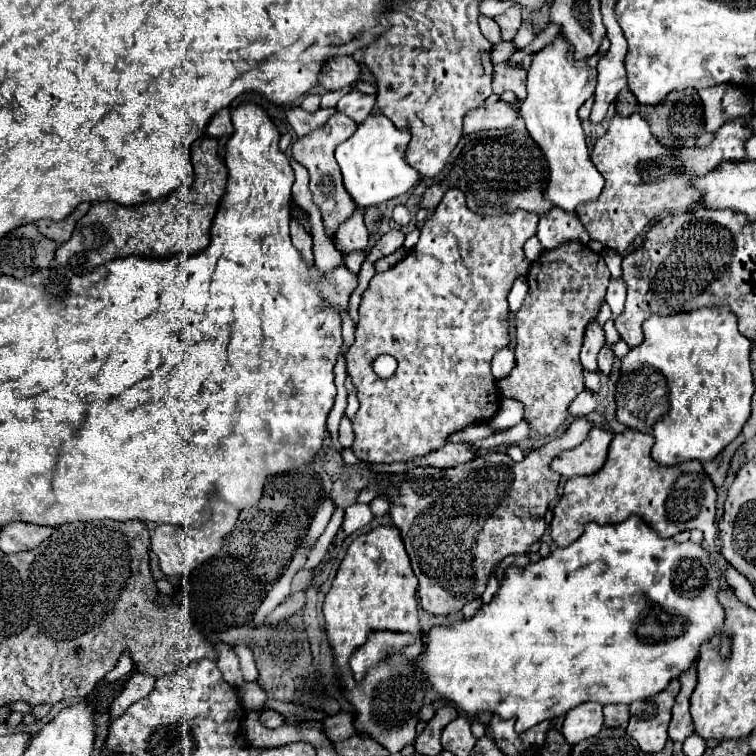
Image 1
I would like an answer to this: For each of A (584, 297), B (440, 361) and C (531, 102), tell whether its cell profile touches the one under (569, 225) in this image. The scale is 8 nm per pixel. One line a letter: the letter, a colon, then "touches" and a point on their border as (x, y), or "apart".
A: touches (567, 242)
B: touches (537, 224)
C: touches (565, 211)

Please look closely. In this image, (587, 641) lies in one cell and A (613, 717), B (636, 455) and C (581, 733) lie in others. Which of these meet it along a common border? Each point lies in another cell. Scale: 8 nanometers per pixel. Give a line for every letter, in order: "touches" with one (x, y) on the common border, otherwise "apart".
A: touches (616, 702)
B: touches (617, 523)
C: touches (582, 703)

